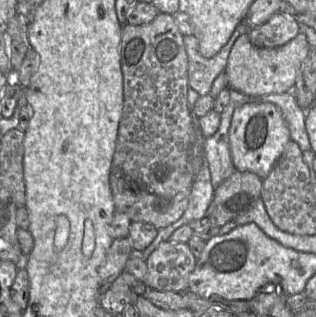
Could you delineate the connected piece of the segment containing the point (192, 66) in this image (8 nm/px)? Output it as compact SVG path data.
M241 22L228 42L211 58L205 58L199 53L199 41L194 35L184 36L188 57L188 87L194 89L200 96L210 94L215 78L225 71L235 41L240 35L249 33L250 29L245 22Z

